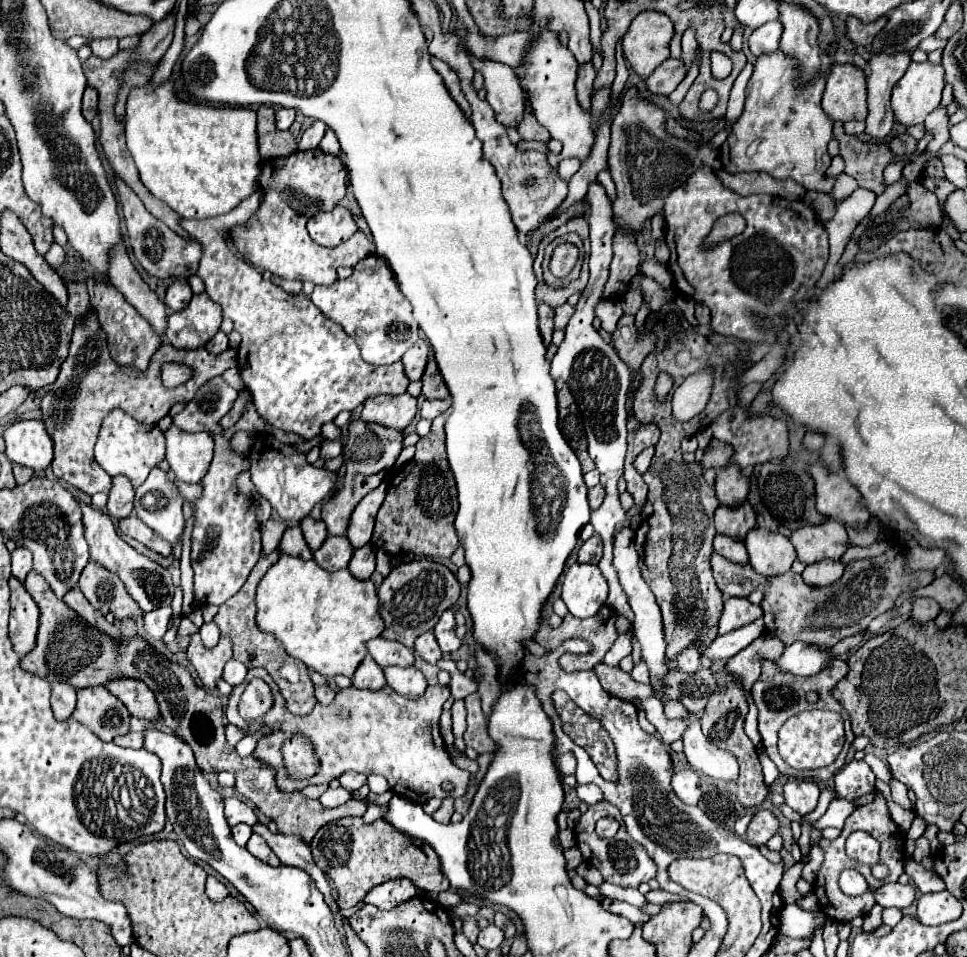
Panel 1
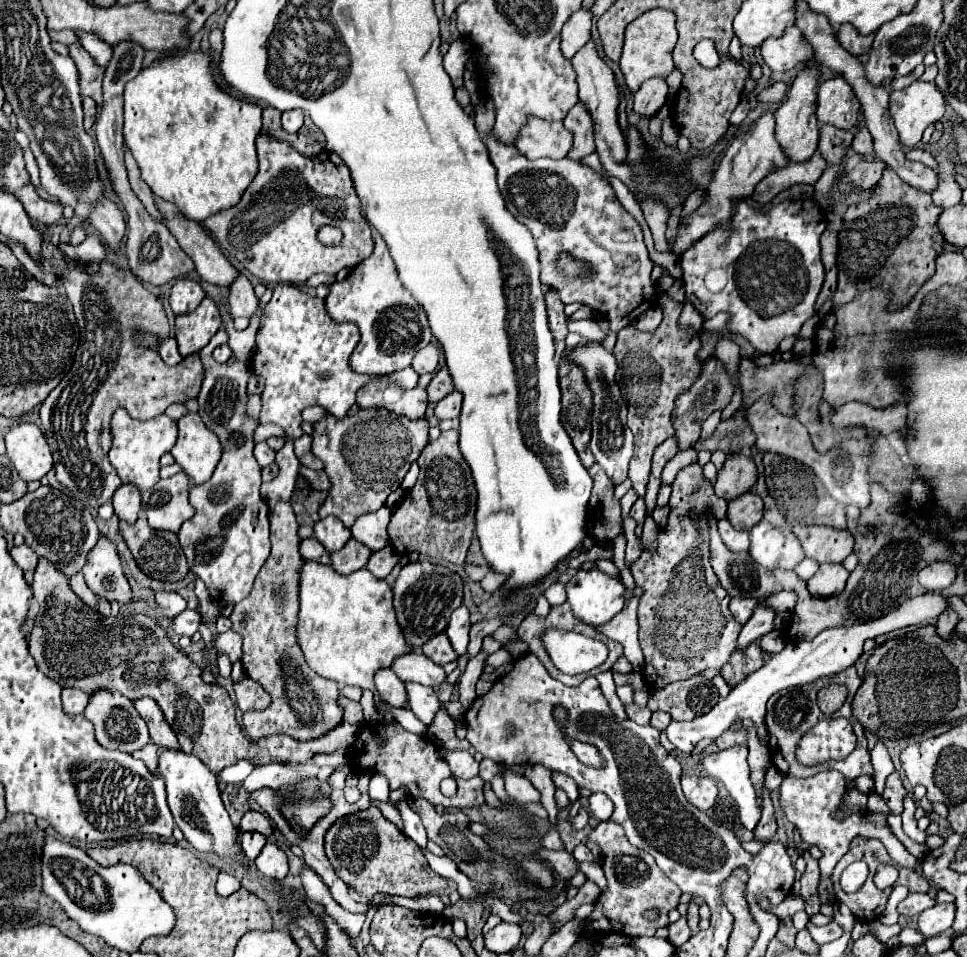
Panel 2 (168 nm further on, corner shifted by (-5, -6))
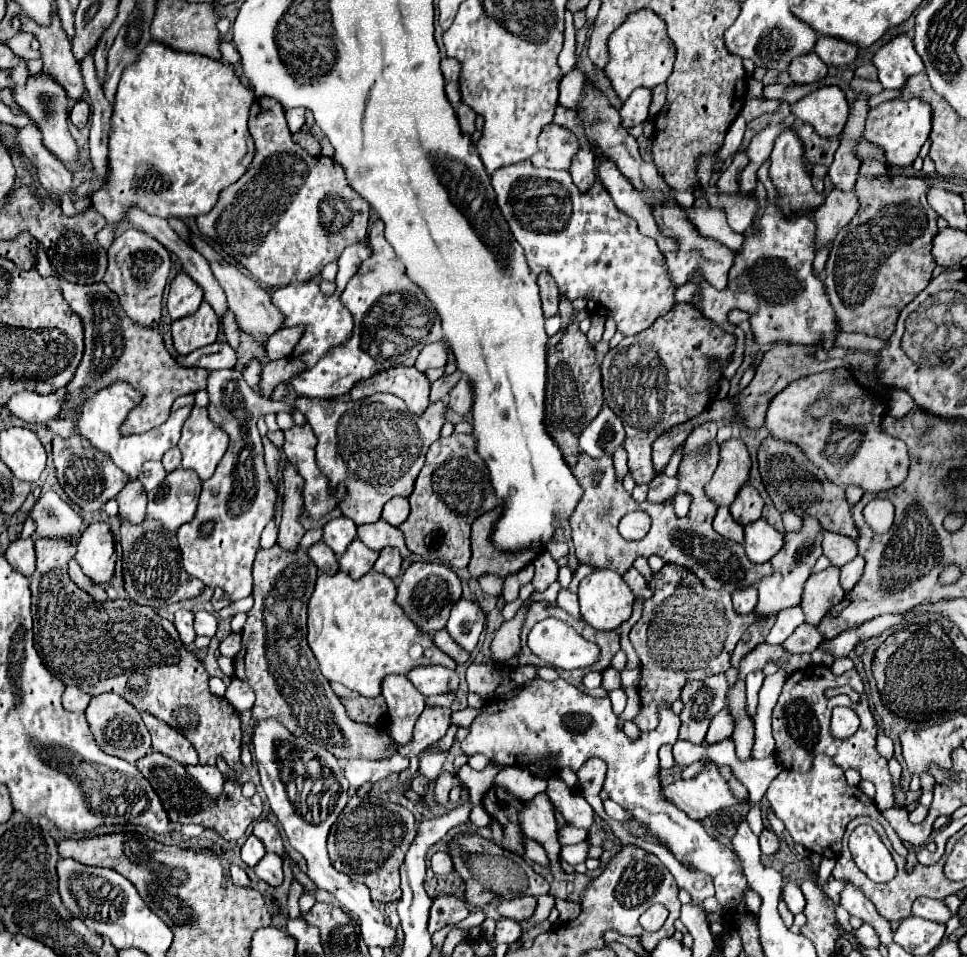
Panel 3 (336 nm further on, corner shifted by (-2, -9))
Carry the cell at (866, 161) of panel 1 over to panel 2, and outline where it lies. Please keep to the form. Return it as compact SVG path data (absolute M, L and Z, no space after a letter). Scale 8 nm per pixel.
M820 126L820 140L818 140L818 152L824 160L830 164L840 164L846 150L850 148L852 132L840 130L836 126Z

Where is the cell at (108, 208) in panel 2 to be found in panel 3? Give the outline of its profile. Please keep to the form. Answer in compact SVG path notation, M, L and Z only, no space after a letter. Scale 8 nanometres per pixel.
M31 123L25 127L15 127L15 139L19 153L37 169L37 177L41 187L59 199L63 215L77 215L91 205L91 199L81 199L75 195L73 175L71 171L57 161L41 143L41 133Z

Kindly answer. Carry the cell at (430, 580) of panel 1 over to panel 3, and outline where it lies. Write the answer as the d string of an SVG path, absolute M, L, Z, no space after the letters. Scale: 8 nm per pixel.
M415 561L405 569L405 573L399 579L397 597L395 597L395 601L401 605L405 615L425 635L433 635L445 629L449 611L457 603L457 599L461 599L461 581L451 571L451 567L439 565L439 563L425 563L425 561Z

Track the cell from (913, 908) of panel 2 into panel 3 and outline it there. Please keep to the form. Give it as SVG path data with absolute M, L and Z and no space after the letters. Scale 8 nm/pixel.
M929 897L915 899L911 913L923 919L929 919L929 921L937 921L937 923L947 923L951 917L951 911L945 907L943 901L929 899Z

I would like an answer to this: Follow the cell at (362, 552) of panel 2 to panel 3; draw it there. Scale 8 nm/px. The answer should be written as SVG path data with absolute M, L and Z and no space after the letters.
M355 539L347 547L347 551L339 557L339 569L345 571L349 577L359 579L359 577L363 577L373 567L377 557L379 557L377 551L365 547L359 539Z

